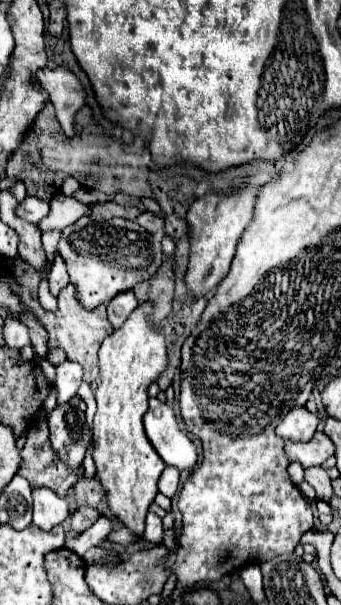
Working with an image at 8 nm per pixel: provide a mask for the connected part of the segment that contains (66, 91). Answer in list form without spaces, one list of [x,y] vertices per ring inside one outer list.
[[[66,67],[38,69],[36,81],[44,91],[48,91],[50,101],[56,109],[56,119],[60,121],[64,133],[74,135],[74,117],[86,105],[82,83]]]

